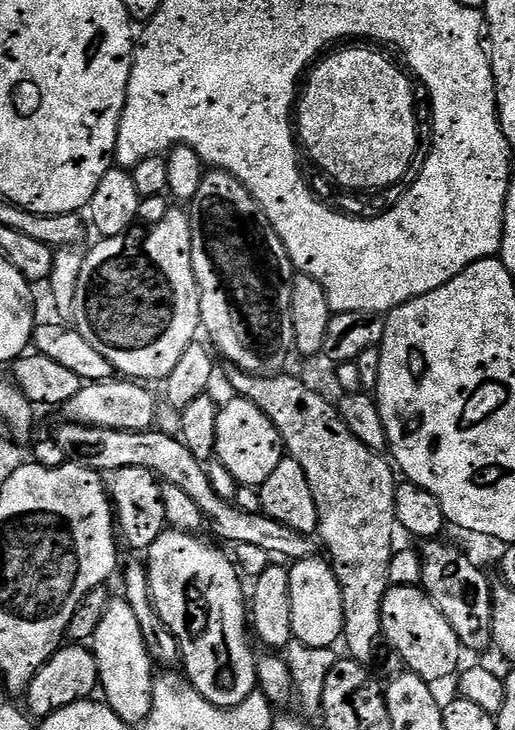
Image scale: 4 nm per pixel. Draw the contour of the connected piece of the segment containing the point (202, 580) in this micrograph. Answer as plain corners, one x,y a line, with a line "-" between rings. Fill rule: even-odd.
165,530
147,548
150,594
162,622
178,638
187,683
216,708
233,708
257,691
258,656
252,653
250,612
246,607
246,588
240,585
241,573
229,553
227,556
219,552
215,543
207,544
204,538
200,534

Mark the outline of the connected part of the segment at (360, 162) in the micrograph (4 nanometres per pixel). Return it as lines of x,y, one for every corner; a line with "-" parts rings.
368,48
340,50
323,60
311,69
313,72
309,73
296,106
296,130
303,149
305,146
315,164
344,188
380,190
398,183
418,150
418,120
411,77
382,53

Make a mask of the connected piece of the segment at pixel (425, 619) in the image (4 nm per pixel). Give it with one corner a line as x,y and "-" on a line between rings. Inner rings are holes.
389,587
388,593
380,602
380,613
384,627
383,639
389,640
396,647
397,654
408,663
407,671
429,682
457,675
461,667
460,652
462,653
458,634
454,634
442,610
438,610
438,606
434,606
432,599
419,587

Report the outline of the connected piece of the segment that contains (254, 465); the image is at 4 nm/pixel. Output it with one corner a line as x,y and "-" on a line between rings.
232,398
232,401
221,407
218,414
218,438
216,439
215,459
233,476
240,486
259,486
274,474
274,466
285,459
286,449
278,430
254,402

